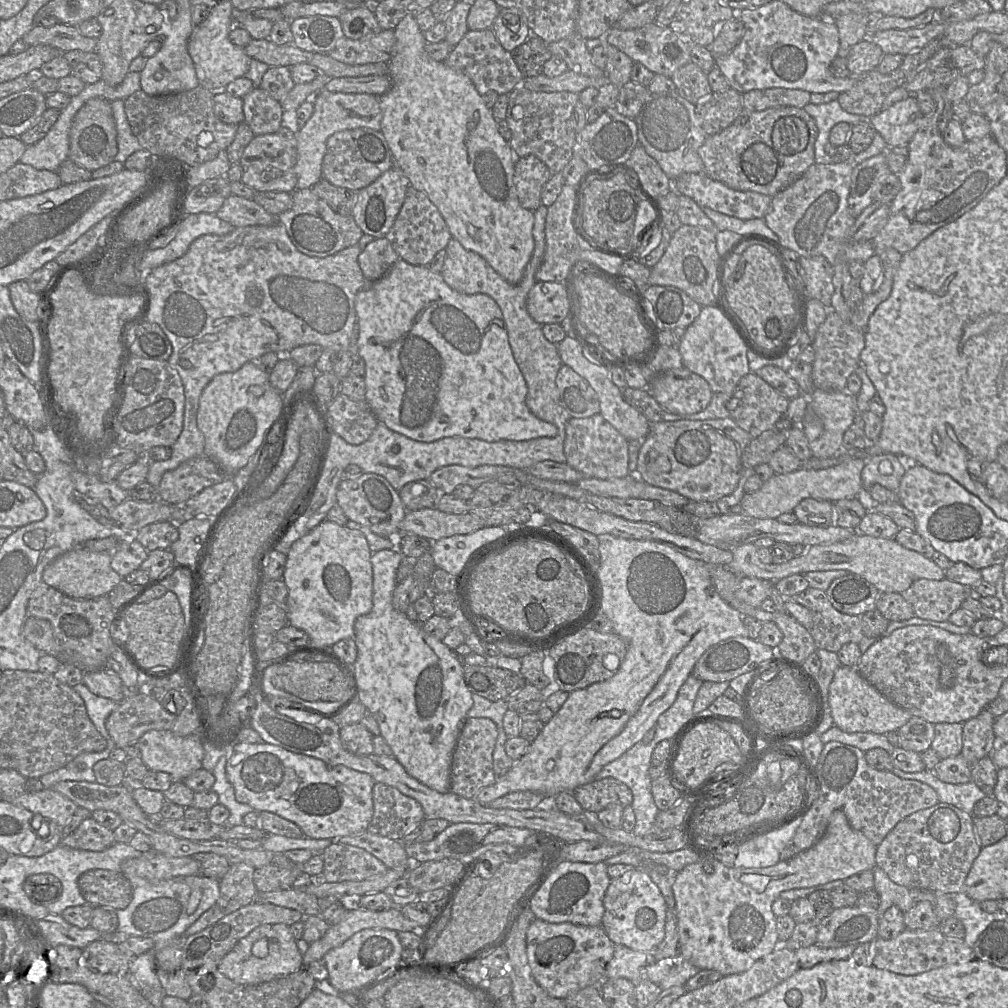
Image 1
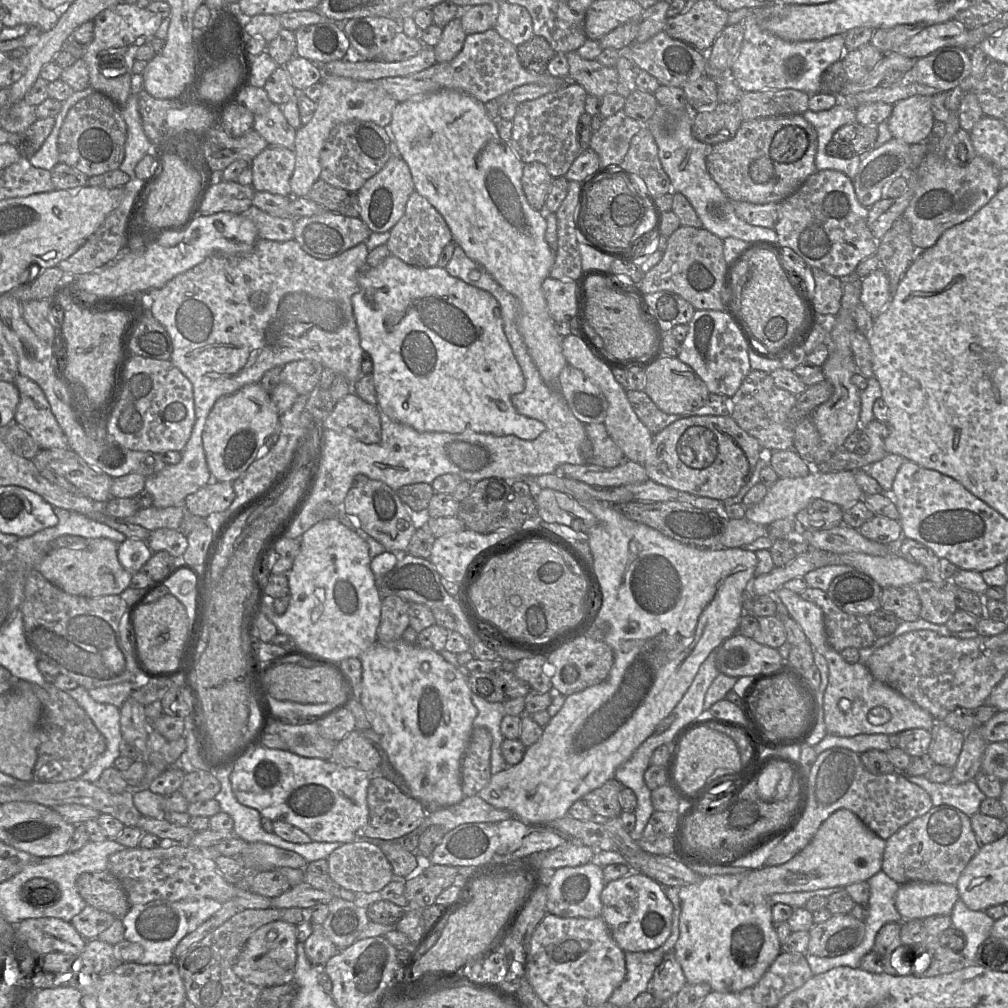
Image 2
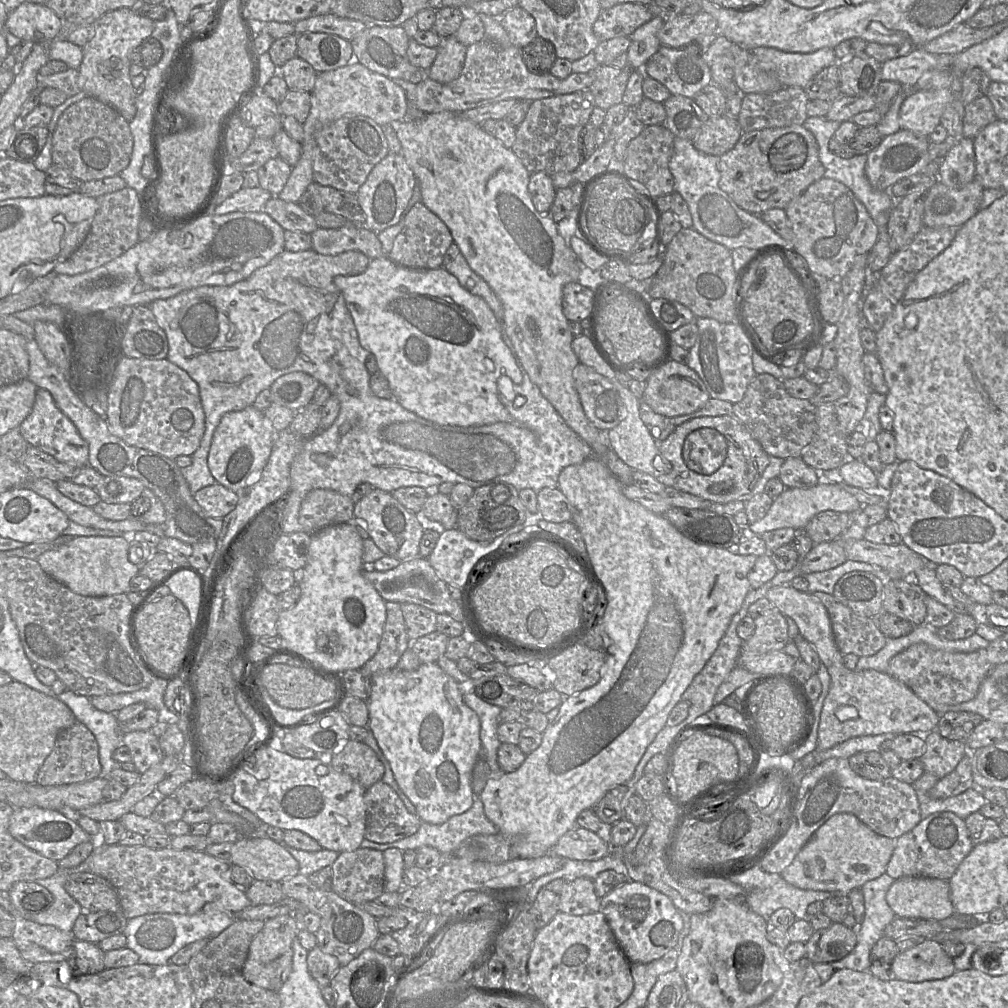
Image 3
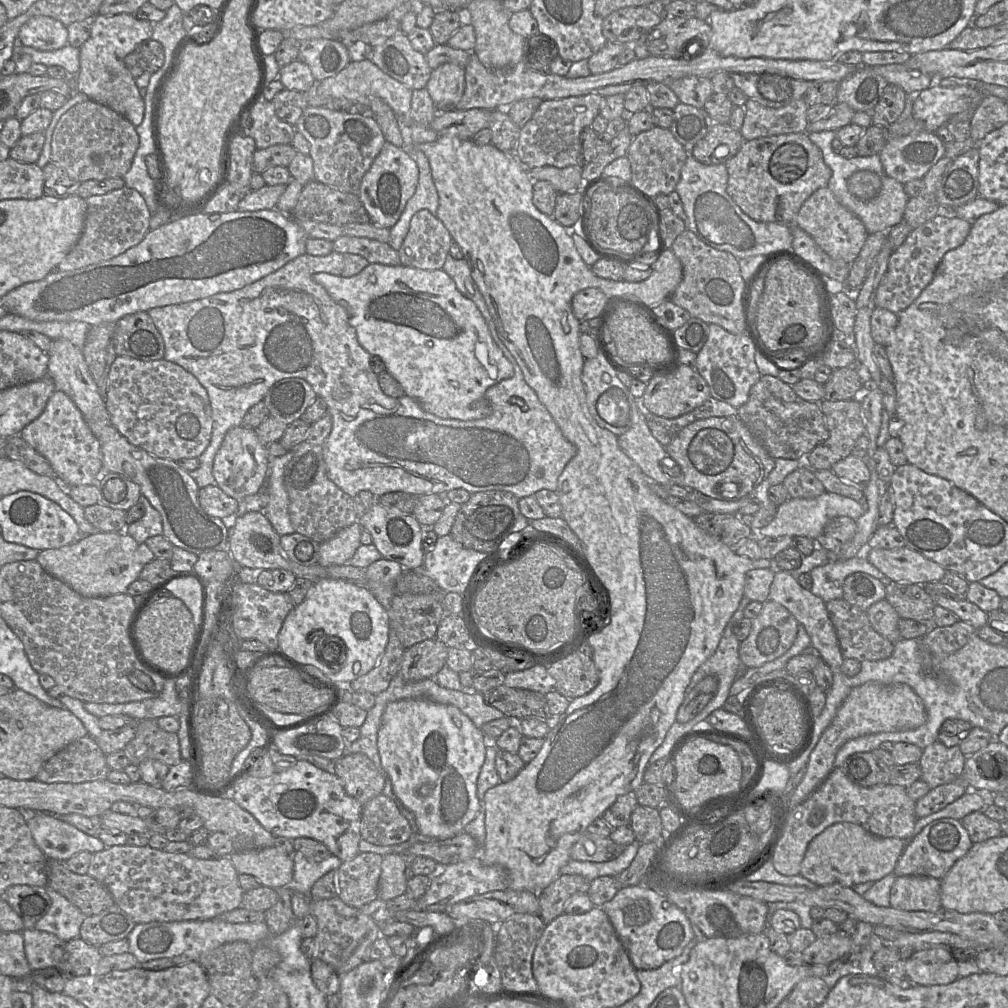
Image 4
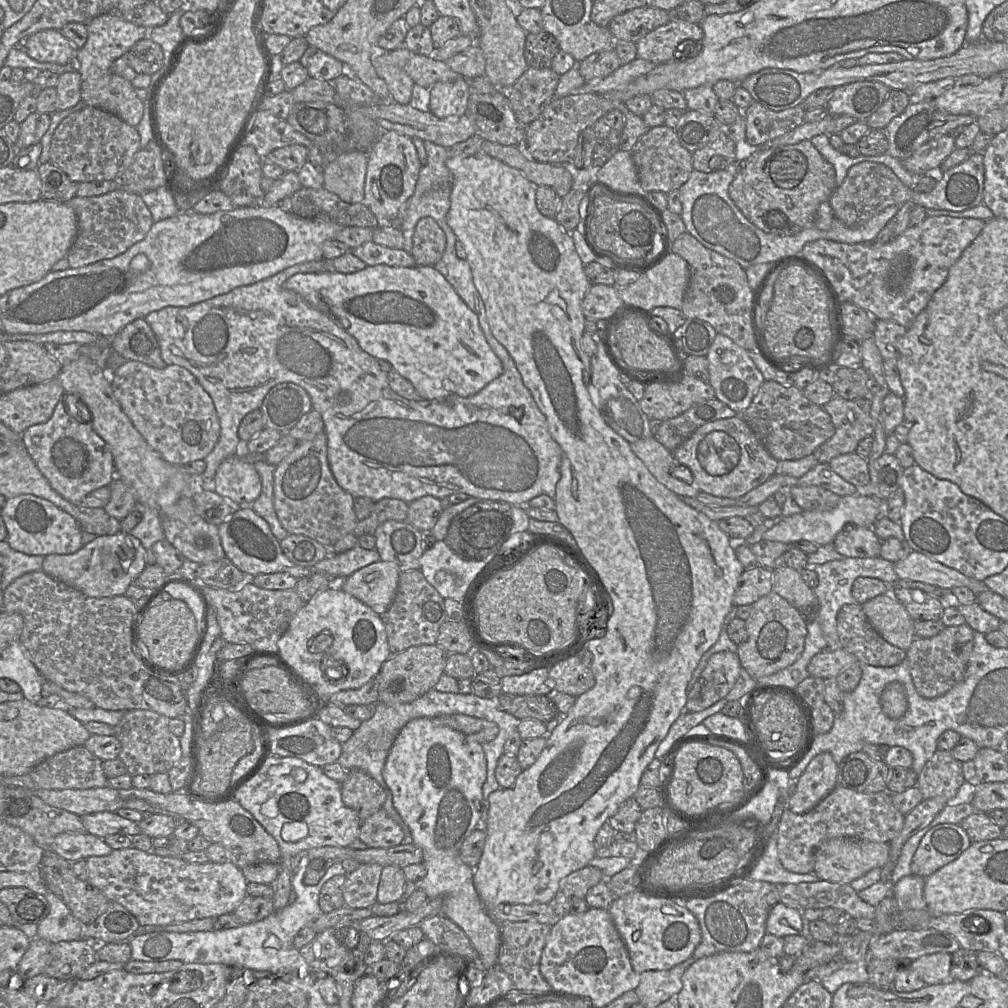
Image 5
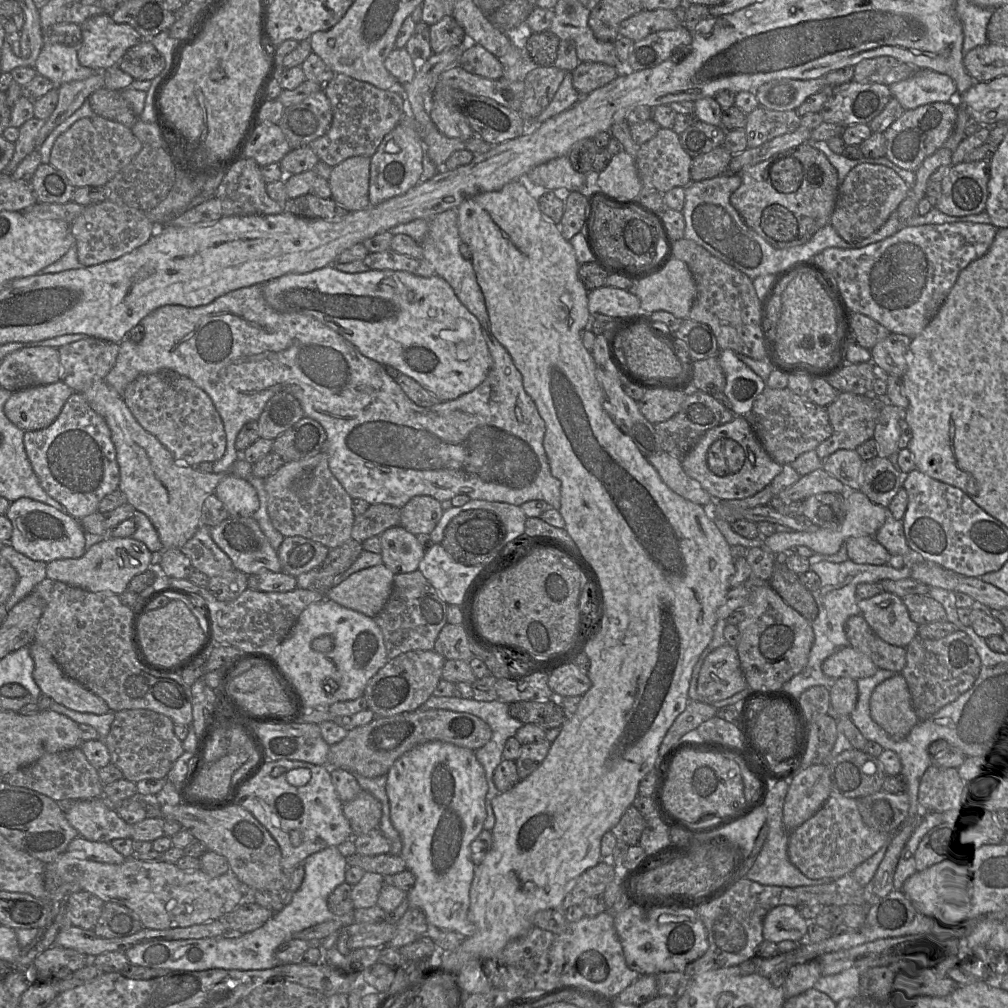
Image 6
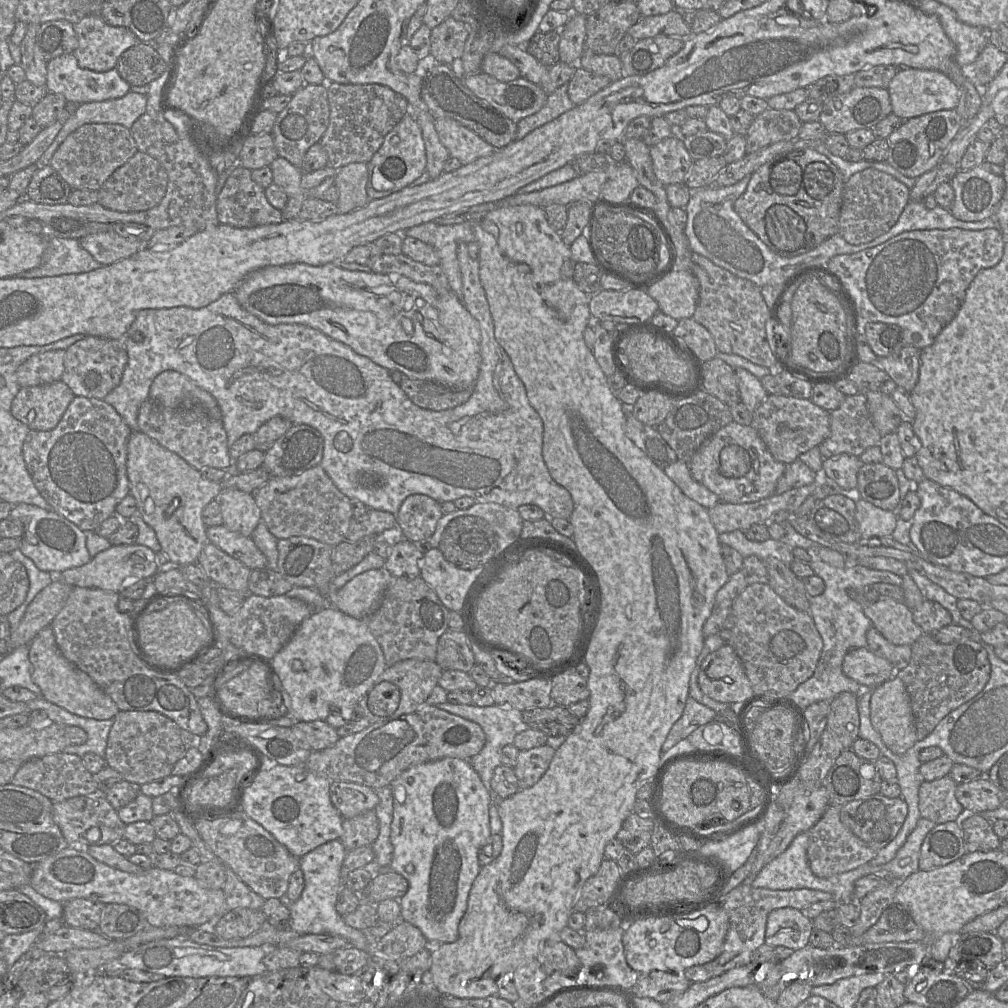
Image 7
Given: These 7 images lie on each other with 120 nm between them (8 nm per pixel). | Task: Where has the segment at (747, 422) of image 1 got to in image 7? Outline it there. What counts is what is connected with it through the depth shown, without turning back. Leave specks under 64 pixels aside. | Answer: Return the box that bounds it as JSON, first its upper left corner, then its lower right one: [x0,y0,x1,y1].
[754,394,830,464]

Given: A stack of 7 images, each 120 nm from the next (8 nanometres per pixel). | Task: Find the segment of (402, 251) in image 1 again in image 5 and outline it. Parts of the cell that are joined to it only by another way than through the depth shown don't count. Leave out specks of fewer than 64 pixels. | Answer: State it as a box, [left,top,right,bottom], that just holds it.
[411,217,446,266]

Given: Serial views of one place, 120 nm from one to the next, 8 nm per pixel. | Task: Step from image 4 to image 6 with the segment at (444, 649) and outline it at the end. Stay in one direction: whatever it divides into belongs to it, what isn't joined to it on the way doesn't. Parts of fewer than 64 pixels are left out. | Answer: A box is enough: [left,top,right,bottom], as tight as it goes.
[363,650,446,718]

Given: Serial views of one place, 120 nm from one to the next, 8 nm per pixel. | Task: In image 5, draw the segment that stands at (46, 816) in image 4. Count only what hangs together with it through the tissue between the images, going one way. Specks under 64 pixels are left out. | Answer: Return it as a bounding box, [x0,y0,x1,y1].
[50,833,113,862]

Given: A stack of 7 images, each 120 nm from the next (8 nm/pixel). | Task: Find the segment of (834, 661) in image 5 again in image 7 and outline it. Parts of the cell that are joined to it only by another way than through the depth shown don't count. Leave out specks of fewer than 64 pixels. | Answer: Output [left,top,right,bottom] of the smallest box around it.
[843,648,895,687]

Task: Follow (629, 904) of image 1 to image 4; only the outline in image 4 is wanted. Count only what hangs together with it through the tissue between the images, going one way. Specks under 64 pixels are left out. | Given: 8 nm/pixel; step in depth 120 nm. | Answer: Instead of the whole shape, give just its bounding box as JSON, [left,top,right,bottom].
[601,885,694,970]

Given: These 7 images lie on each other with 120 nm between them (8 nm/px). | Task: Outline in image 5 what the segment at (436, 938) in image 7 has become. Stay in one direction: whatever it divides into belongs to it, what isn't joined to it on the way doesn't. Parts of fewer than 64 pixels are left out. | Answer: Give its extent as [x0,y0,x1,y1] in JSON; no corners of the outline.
[383,717,501,970]

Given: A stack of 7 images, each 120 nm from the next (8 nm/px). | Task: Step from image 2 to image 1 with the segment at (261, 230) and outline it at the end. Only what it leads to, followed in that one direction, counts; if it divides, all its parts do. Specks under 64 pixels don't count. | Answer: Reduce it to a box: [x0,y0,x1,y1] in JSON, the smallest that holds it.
[215,194,277,227]

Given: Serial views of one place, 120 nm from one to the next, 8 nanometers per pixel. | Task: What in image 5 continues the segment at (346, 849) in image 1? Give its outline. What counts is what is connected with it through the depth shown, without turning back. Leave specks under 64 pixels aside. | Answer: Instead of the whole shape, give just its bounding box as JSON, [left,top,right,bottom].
[343,864,383,908]

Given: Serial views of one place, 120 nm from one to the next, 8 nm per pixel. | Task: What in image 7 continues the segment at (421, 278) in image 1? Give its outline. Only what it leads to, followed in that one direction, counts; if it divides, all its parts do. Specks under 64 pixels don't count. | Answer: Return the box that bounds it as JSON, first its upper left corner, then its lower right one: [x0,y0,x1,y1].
[233,262,481,389]

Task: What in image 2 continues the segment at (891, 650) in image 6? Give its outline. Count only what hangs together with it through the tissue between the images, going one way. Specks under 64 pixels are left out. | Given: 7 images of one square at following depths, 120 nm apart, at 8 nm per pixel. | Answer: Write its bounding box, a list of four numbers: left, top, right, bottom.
[799,587,877,652]

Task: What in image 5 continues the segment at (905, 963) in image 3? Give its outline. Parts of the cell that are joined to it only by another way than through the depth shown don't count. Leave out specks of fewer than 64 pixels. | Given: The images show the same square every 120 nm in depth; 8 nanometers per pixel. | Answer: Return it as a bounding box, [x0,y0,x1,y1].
[909,953,952,985]

